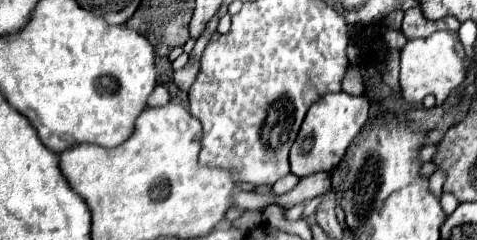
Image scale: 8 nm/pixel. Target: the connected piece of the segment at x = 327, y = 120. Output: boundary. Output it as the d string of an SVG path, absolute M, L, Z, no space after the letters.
M333 93L333 95L323 95L317 103L311 105L311 109L305 115L305 121L301 125L301 131L291 147L289 153L289 163L291 163L291 173L297 177L307 177L313 173L331 173L339 161L345 155L345 149L353 141L353 137L359 133L359 129L365 125L369 117L369 99L365 95L355 97L347 93Z

